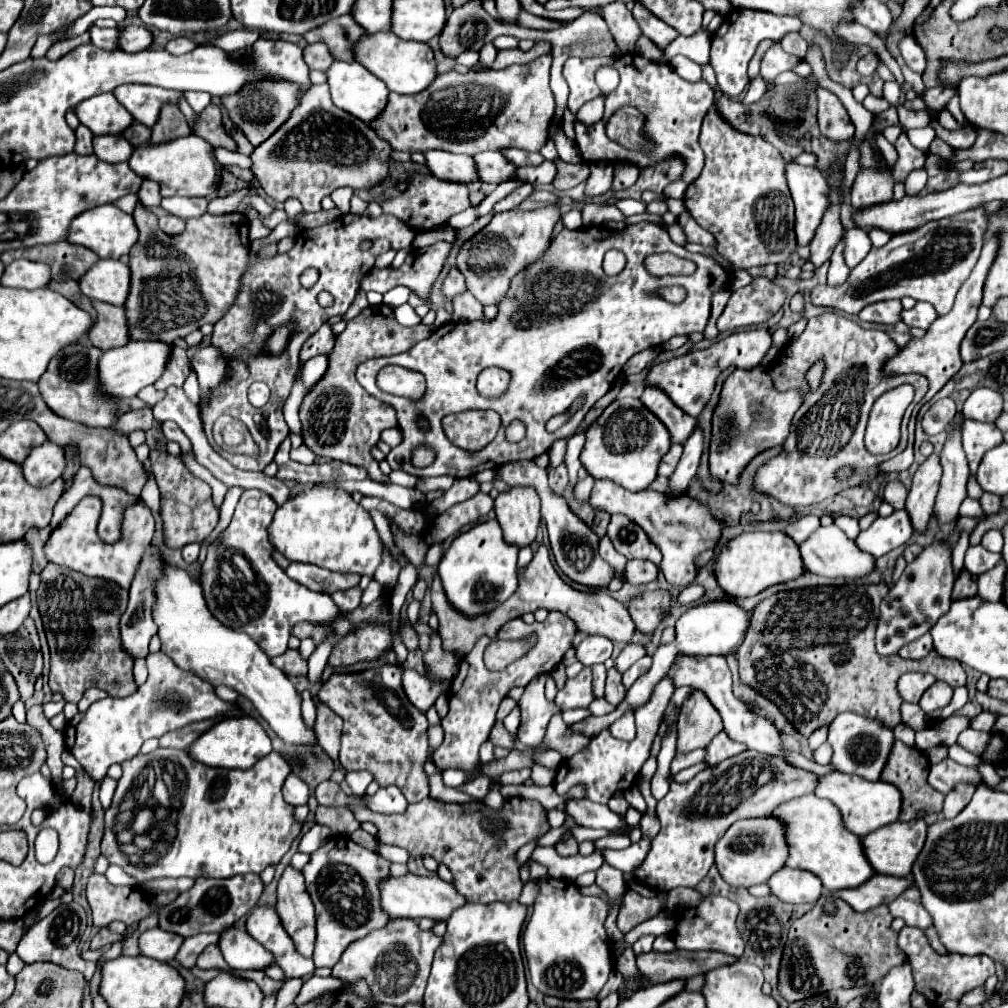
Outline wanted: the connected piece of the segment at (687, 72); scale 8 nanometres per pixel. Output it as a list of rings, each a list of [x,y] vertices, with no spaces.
[[[675,56],[669,60],[669,66],[685,80],[701,80],[701,66],[691,62],[685,56]]]

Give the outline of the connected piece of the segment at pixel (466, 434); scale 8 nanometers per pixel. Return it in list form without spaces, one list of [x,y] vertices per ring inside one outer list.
[[[467,410],[459,414],[447,414],[443,418],[443,430],[447,438],[463,450],[481,450],[491,442],[501,428],[501,418],[495,410]]]

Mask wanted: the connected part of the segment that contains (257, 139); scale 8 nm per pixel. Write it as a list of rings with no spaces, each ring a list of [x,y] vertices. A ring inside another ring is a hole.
[[[259,82],[259,86],[247,86],[247,90],[241,90],[239,94],[231,98],[221,98],[225,108],[229,110],[231,120],[237,124],[237,128],[249,138],[253,146],[259,146],[265,142],[291,114],[291,110],[297,106],[295,102],[295,86],[291,82]]]

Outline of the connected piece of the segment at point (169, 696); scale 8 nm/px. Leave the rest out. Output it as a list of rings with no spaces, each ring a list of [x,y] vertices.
[[[163,652],[147,654],[149,678],[143,686],[137,688],[127,698],[105,698],[95,702],[85,714],[79,714],[71,720],[75,736],[71,742],[65,742],[65,748],[79,760],[79,764],[99,782],[111,764],[121,764],[127,758],[133,758],[143,742],[153,736],[163,736],[169,730],[181,728],[189,722],[213,718],[219,714],[241,716],[243,712],[235,704],[227,704],[215,696],[213,686],[197,678],[197,674],[179,670],[171,658]]]

